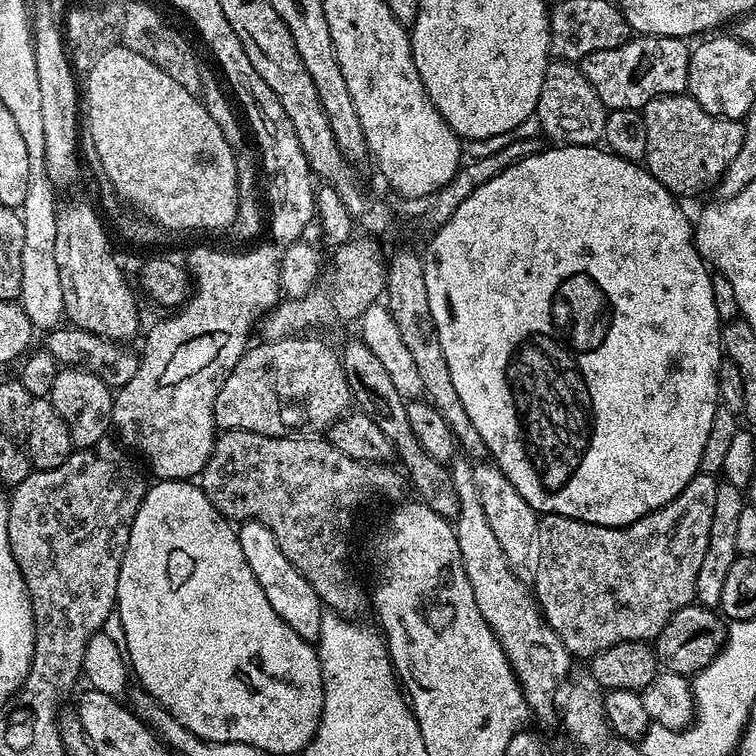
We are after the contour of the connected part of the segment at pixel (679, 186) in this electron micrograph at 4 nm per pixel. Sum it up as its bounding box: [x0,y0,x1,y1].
[642,96,744,197]

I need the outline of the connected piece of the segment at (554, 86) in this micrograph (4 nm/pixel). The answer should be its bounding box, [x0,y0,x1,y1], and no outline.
[534,62,609,146]

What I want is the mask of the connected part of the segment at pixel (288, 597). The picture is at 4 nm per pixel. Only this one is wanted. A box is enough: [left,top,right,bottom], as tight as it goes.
[238,520,326,641]

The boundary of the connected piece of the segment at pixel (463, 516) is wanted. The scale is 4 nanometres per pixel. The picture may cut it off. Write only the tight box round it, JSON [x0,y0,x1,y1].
[450,464,574,720]

